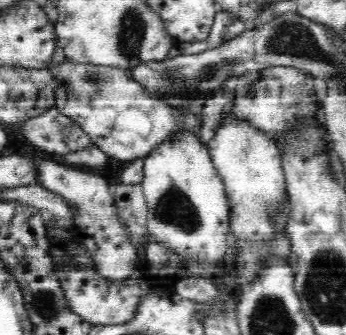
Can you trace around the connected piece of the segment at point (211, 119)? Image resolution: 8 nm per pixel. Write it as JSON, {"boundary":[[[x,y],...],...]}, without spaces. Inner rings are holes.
{"boundary":[[[220,87],[215,88],[209,97],[201,100],[198,109],[203,116],[203,128],[198,137],[205,147],[219,130],[219,112],[223,112],[231,103],[233,103],[233,96],[221,96]]]}

